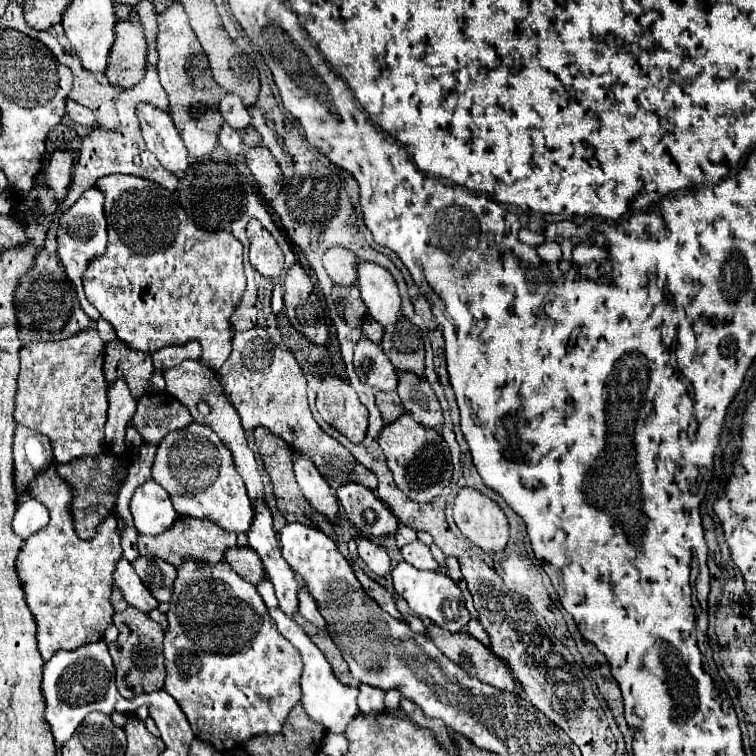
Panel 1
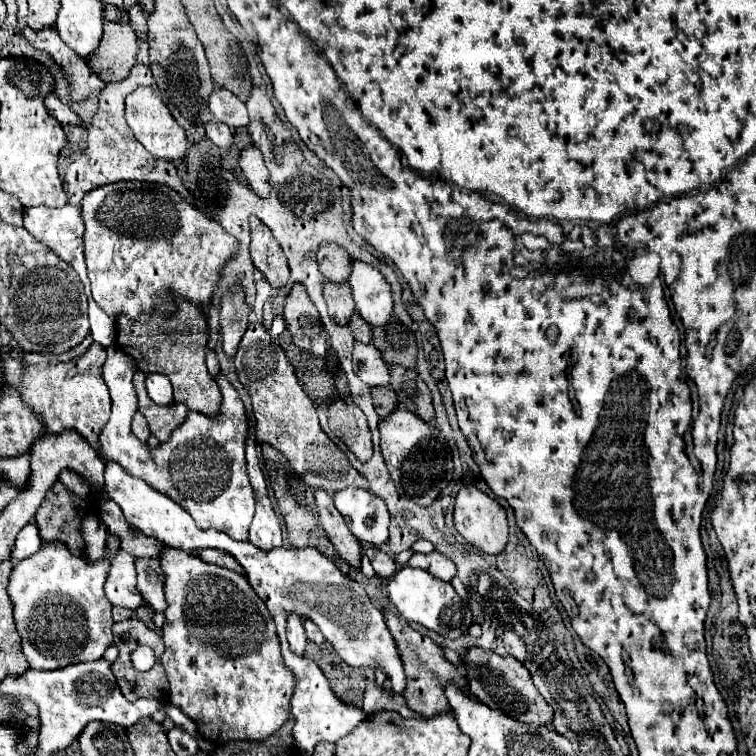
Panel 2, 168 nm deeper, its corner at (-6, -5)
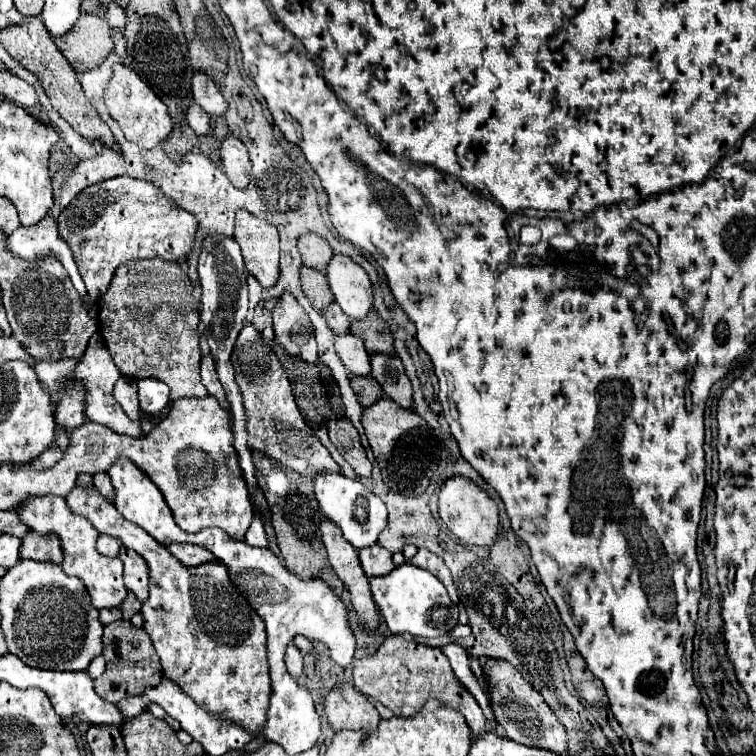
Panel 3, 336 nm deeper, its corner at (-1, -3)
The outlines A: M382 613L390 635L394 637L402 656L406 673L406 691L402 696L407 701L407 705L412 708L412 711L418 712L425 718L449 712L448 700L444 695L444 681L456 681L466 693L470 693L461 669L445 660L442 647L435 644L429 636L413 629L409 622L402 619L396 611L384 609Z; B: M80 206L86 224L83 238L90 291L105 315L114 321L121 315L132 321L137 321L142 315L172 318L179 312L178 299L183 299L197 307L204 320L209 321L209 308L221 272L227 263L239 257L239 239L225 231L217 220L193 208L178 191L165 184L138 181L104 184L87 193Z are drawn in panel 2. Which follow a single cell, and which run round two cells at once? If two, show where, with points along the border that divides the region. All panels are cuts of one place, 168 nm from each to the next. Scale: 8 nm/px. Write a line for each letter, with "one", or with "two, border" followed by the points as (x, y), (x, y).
A: one
B: one

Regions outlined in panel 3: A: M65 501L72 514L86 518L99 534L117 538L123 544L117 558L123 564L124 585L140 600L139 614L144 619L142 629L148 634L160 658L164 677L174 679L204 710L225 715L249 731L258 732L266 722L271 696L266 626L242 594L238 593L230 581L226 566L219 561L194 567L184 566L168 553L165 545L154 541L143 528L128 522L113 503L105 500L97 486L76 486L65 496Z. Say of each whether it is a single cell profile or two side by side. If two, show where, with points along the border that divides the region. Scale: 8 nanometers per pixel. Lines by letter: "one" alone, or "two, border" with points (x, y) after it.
A: two, border (123, 547), (133, 549), (145, 561), (147, 566), (149, 575), (148, 592), (141, 603)

